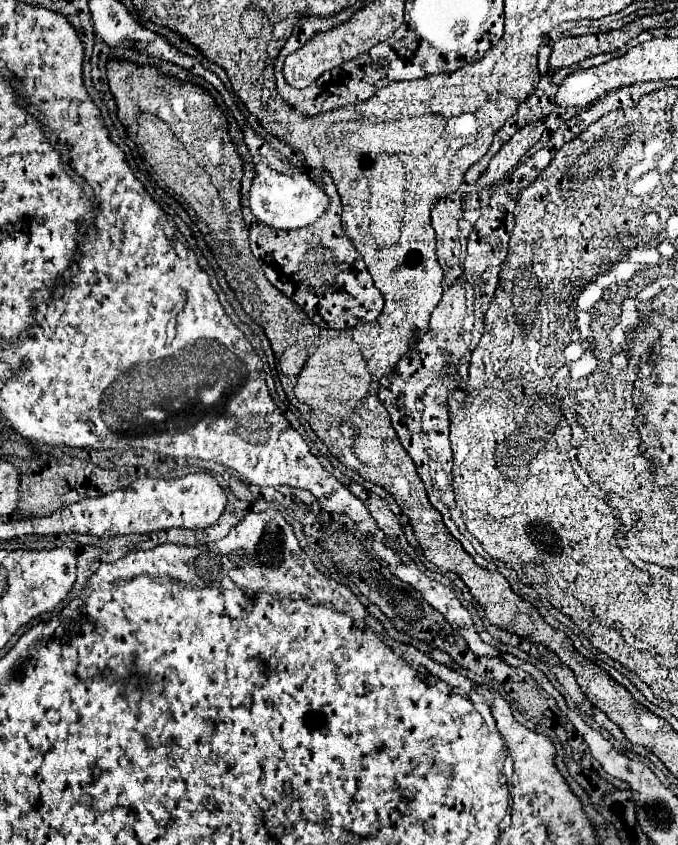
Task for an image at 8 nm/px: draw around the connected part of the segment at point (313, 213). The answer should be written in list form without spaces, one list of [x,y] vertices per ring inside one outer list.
[[[238,124],[238,128],[242,130],[244,144],[248,146],[248,150],[252,154],[252,162],[254,162],[254,178],[252,178],[250,198],[248,198],[254,218],[276,230],[298,230],[298,228],[314,224],[328,206],[326,192],[320,190],[294,164],[290,164],[288,160],[284,162],[284,156],[278,154],[258,134],[254,134],[246,124]]]

